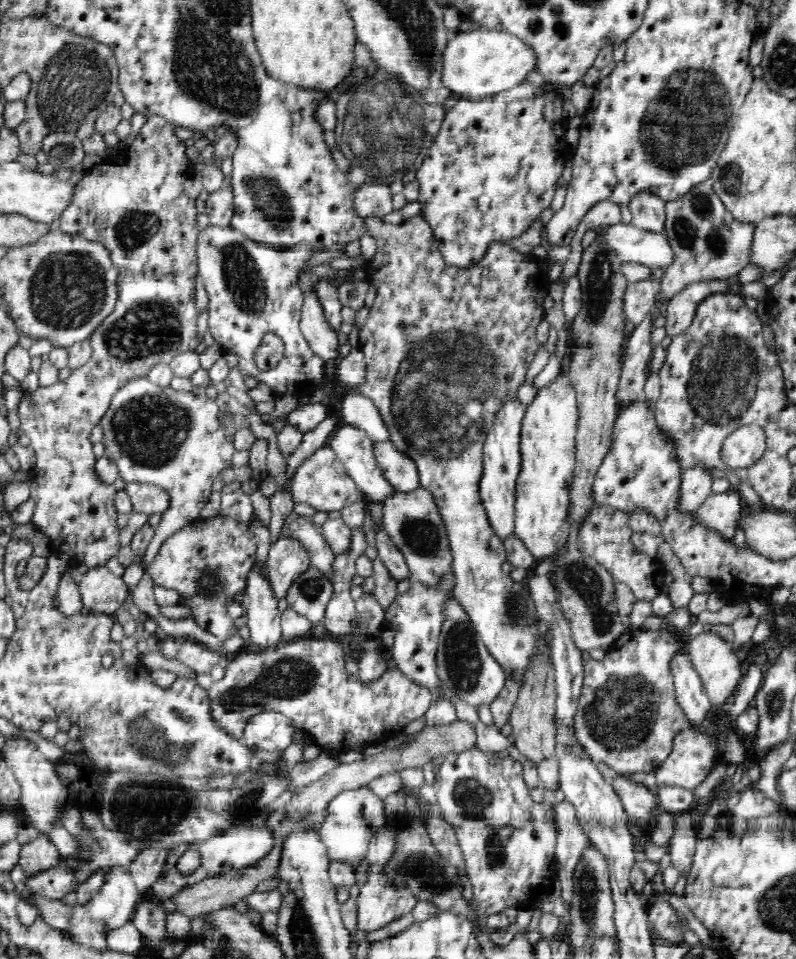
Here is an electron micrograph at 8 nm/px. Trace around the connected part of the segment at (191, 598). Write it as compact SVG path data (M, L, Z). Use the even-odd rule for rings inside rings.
M220 514L215 518L199 518L168 536L148 570L155 584L180 593L182 601L180 605L188 605L192 611L190 619L202 630L225 640L238 632L237 623L229 616L227 605L234 602L232 598L247 587L247 576L256 561L256 550L254 532L250 532L246 524Z

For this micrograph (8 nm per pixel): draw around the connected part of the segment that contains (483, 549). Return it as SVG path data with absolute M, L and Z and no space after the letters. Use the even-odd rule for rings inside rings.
M421 215L407 218L402 223L392 223L381 217L372 216L366 217L363 224L366 225L366 234L376 239L376 254L367 263L368 269L364 282L375 286L377 293L373 305L369 308L365 323L359 328L358 348L364 353L367 375L364 382L354 388L353 392L359 392L373 400L374 406L378 407L390 433L390 441L394 443L394 446L397 446L398 450L402 451L402 454L409 455L417 463L421 488L428 490L434 496L447 531L453 557L450 567L455 580L453 596L458 599L459 605L466 612L477 636L484 641L489 653L501 663L505 672L509 672L513 676L513 680L517 680L517 683L521 686L523 684L523 670L527 667L531 652L534 651L535 638L541 637L542 633L547 636L547 629L539 621L535 603L530 597L525 582L516 582L510 577L513 566L508 562L503 540L494 533L493 527L488 521L486 510L481 502L479 485L483 472L483 443L486 442L486 432L493 421L495 410L504 399L517 394L519 385L525 380L527 368L534 360L539 348L538 341L536 341L536 326L544 319L545 311L544 309L536 310L536 302L532 300L530 290L528 290L528 278L532 274L536 274L536 270L540 270L540 268L532 270L532 266L537 264L530 262L530 255L524 256L512 244L502 242L490 242L482 260L475 263L474 268L468 268L468 270L464 270L464 267L456 268L456 266L448 268L449 264L445 262L442 253L437 249L434 233L429 222L426 222L426 219Z

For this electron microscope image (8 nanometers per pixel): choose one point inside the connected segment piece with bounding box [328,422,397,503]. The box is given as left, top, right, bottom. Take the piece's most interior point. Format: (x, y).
(355, 450)

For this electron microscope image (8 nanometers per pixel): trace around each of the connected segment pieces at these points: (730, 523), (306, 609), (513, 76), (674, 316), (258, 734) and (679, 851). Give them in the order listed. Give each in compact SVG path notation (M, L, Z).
M736 490L712 494L694 514L696 523L730 542L736 535L736 522L742 512L742 496Z
M311 566L292 582L285 598L288 608L316 625L325 618L332 592L333 584L318 568Z
M481 28L452 34L442 50L440 76L447 89L474 102L524 83L526 76L535 69L536 57L530 45L505 31Z
M726 279L693 282L688 288L682 289L670 300L666 308L664 327L667 330L667 335L672 338L685 331L694 320L694 312L697 310L699 303L708 294L726 290L730 290L730 283Z
M260 712L246 723L242 741L258 750L284 751L294 738L295 726L280 712Z
M682 812L680 824L676 828L678 832L668 842L668 853L673 866L688 875L697 842L697 830L694 829L694 821L688 816L688 812Z

